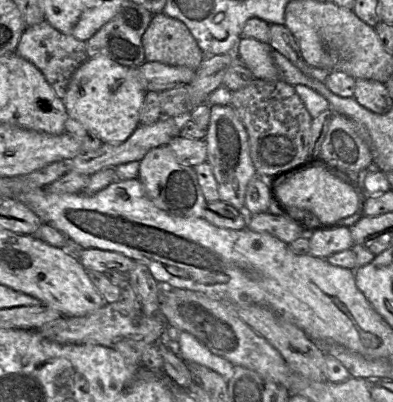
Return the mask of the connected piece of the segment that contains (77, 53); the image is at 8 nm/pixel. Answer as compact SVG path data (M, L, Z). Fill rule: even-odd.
M46 20L25 28L16 47L16 54L31 62L43 74L57 97L62 100L73 74L88 59L85 41L64 35Z

